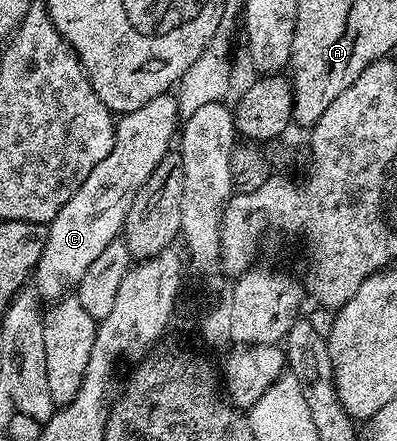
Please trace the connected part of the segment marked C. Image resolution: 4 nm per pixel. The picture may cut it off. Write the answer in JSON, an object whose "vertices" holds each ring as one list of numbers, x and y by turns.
{"vertices":[[171,93,154,96,154,100,150,100,150,104,142,104,142,108,138,108,138,112,119,115,116,122,116,143,114,148,110,148,110,156,106,156,106,160,97,164,94,172,90,172,90,176,86,176,82,188,78,188,78,192,74,192,74,196,70,196,70,200,60,209,58,216,54,216,54,220,47,223,46,244,42,248,42,256,34,271,34,289,45,303,51,304,65,297,79,284,82,276,86,276,86,268,90,268,90,264,94,264,94,259,102,253,106,244,121,237,126,212,130,212,130,204,134,200,138,188,142,188,142,184,146,184,146,176,150,176,150,172,154,172,154,168,158,164,158,160,162,160,162,156,169,154,171,146,168,145,171,142,173,145,178,134,176,118,180,117,179,101]]}

